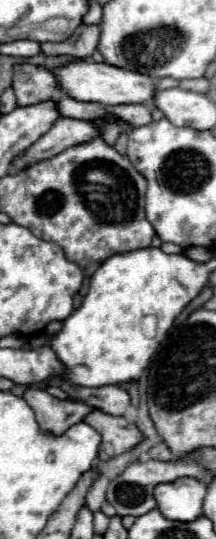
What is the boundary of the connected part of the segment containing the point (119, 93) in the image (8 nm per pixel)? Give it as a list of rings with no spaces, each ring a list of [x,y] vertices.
[[[79,59],[73,61],[65,67],[59,67],[57,71],[57,81],[63,93],[77,101],[97,101],[103,105],[121,105],[121,103],[149,103],[155,97],[155,83],[149,75],[129,71],[129,69],[119,69],[109,63],[95,63],[91,59]]]

